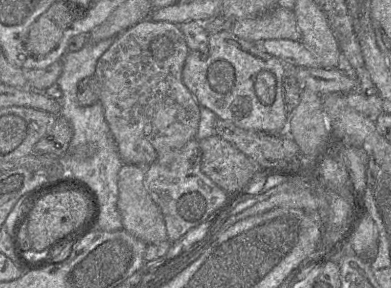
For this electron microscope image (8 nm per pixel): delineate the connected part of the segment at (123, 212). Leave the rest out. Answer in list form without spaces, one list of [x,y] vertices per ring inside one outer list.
[[[124,164],[118,176],[118,210],[124,229],[147,245],[167,240],[162,212],[145,185],[144,167]]]

